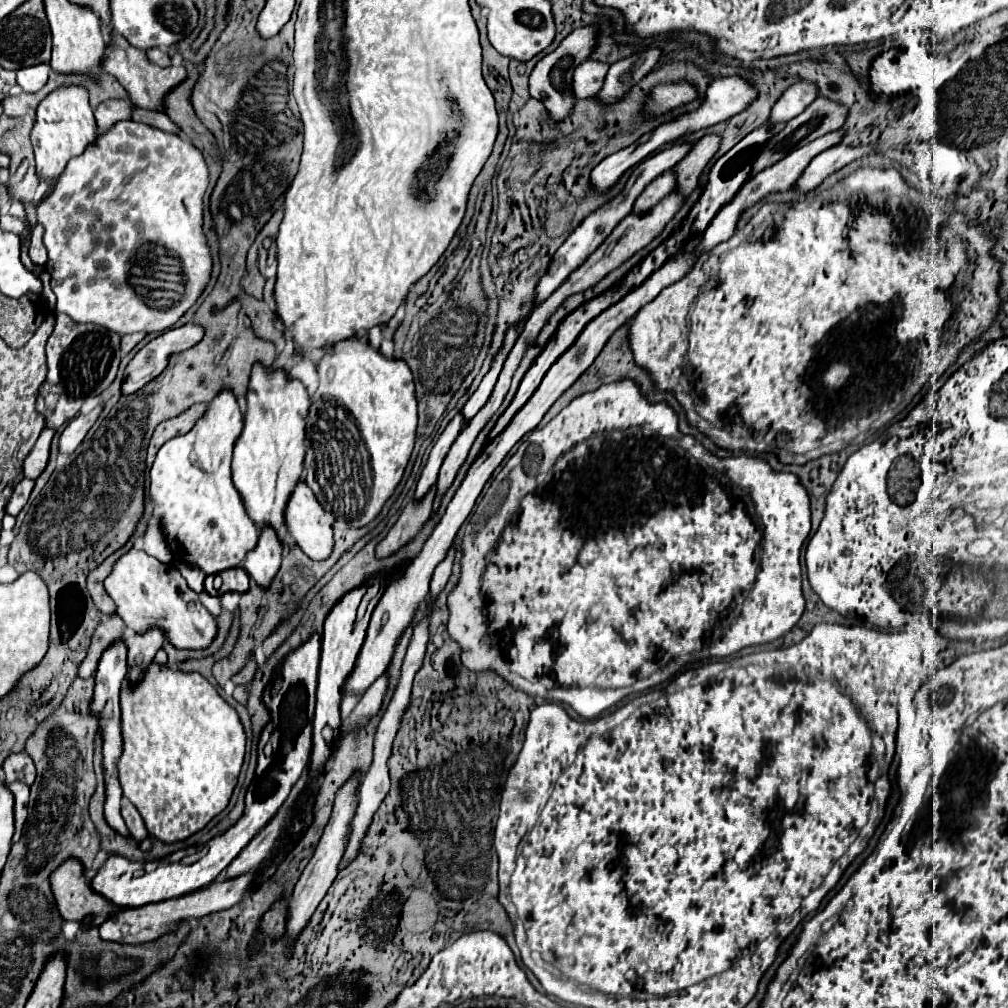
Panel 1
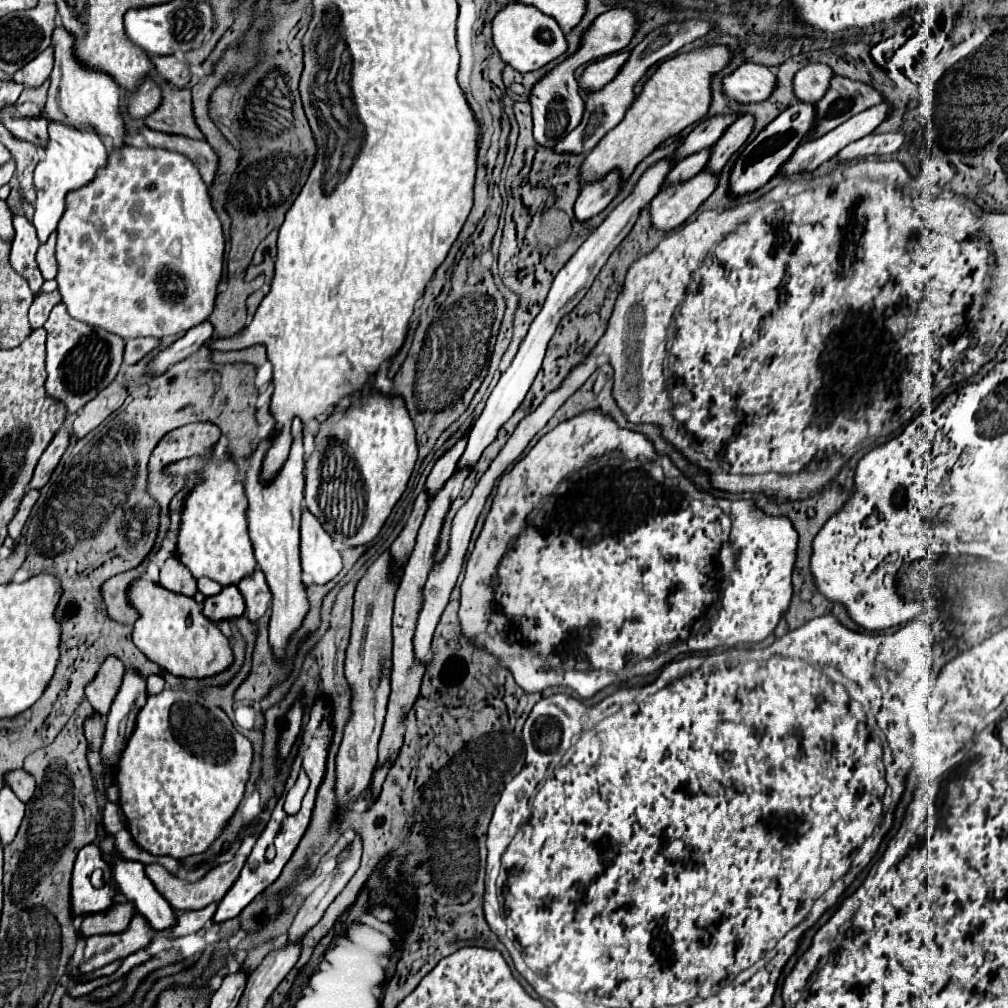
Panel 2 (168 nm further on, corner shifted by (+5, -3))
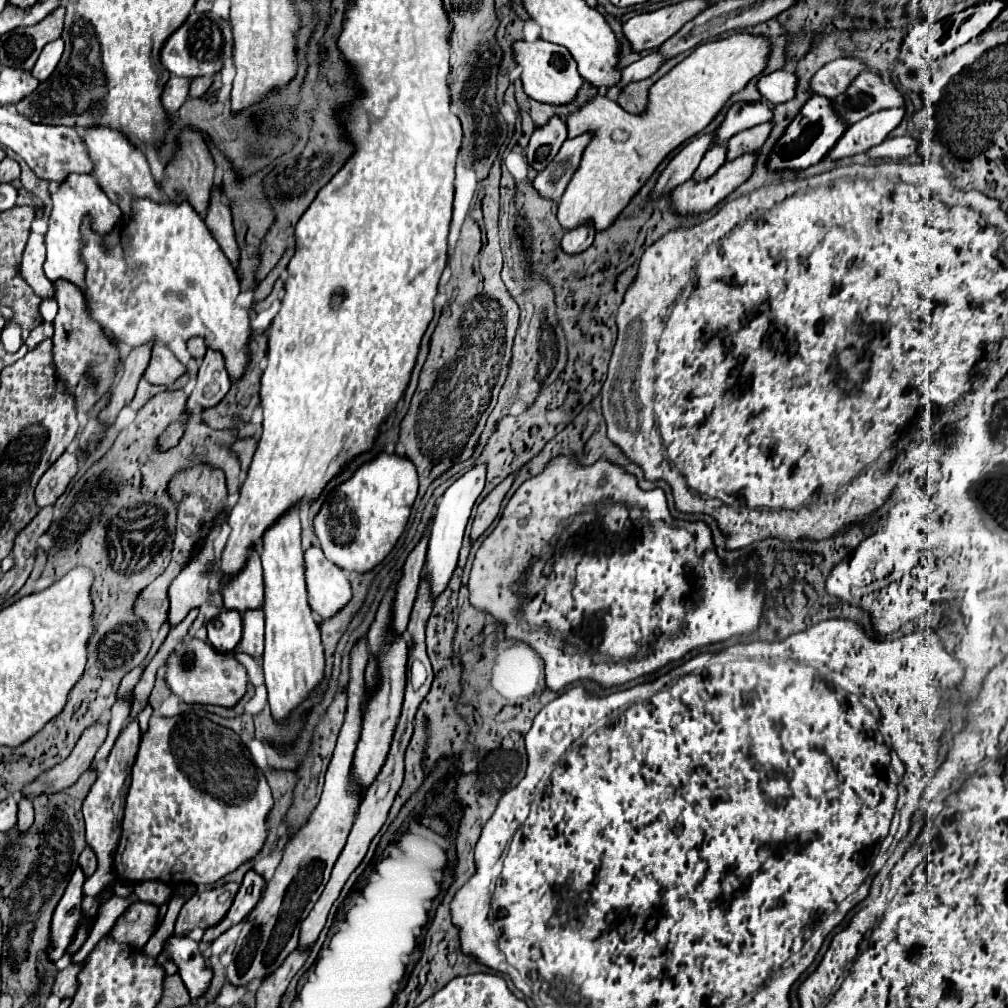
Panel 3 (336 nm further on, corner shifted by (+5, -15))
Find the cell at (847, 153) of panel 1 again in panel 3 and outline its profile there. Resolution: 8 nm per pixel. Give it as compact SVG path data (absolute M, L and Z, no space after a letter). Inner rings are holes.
M898 136L898 138L886 138L882 144L868 150L870 158L880 160L902 160L908 158L918 150L918 142L910 136Z

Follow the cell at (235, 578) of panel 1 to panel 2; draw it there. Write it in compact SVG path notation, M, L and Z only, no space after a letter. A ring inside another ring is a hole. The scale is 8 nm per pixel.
M224 586L214 598L216 598L216 608L214 608L212 618L210 618L214 622L242 616L242 612L246 608L244 598L236 586Z

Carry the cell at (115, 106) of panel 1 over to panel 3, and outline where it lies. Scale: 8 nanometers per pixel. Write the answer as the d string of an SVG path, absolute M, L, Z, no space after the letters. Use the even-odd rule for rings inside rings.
M170 76L164 94L162 94L162 102L168 108L170 114L174 114L186 100L188 100L188 92L190 92L190 84L192 78L178 78L178 76Z

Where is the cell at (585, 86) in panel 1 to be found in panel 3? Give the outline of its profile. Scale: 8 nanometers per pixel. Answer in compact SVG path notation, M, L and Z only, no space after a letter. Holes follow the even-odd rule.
M652 52L648 54L646 58L630 64L624 68L624 74L622 74L622 86L624 84L630 84L634 80L644 80L648 76L652 76L654 72L658 72L658 68L664 64L664 56L660 52Z

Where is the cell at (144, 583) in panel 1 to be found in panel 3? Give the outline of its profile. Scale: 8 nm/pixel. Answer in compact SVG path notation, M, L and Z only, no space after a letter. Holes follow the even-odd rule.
M196 638L184 642L182 648L170 656L166 678L168 678L170 690L176 696L180 696L186 704L212 704L212 706L224 706L224 708L234 708L240 702L240 698L246 694L246 684L248 684L244 666L238 664L232 654L218 656L218 652L210 648L210 644ZM186 652L194 654L194 662L190 666L184 664Z

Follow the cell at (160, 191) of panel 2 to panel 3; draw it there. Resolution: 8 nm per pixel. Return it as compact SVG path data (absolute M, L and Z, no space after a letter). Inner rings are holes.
M136 200L134 202L134 218L120 218L118 226L114 228L112 234L108 234L106 238L98 238L98 234L94 234L90 228L88 228L88 222L84 222L82 226L82 236L84 236L84 250L82 250L82 256L86 260L86 304L88 304L88 310L90 314L94 316L94 320L100 322L102 328L108 328L116 340L120 340L122 344L128 344L128 346L138 346L138 344L146 344L146 340L156 340L156 342L164 342L164 344L170 344L174 338L182 338L182 340L190 340L192 336L202 336L206 340L206 346L220 352L224 356L224 364L226 364L226 370L228 370L228 376L232 382L238 382L244 372L246 372L246 366L250 362L250 352L248 352L248 342L250 342L250 336L252 336L252 328L250 328L250 316L248 316L248 310L242 308L236 298L240 294L240 282L238 282L238 276L234 272L234 268L230 268L230 262L226 260L226 256L222 256L222 250L218 250L218 242L210 236L210 230L206 228L206 224L202 220L198 220L198 216L194 216L194 212L190 212L190 206L188 204L156 204L152 200Z

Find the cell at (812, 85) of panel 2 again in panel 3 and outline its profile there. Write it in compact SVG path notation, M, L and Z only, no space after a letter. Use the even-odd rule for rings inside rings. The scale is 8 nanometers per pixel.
M838 58L816 72L816 76L812 78L812 90L814 94L836 98L846 92L854 78L864 70L866 64L858 58Z

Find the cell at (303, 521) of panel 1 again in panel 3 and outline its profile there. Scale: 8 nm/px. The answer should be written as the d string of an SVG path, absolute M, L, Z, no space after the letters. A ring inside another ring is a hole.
M308 548L304 560L310 608L320 620L328 620L338 614L352 598L348 574L336 564L330 564L320 548Z

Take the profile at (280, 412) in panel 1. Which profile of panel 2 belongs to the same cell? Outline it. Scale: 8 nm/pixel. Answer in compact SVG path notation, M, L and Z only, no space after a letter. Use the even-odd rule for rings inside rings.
M292 420L292 448L284 462L284 466L278 470L278 474L270 482L262 482L262 464L264 456L270 448L270 440L260 442L250 456L246 458L248 470L244 476L244 494L248 500L246 520L248 520L248 532L254 546L256 562L260 570L266 574L266 582L272 590L272 614L270 614L270 644L274 644L274 656L282 658L286 642L290 634L302 624L306 612L308 612L308 600L306 590L300 580L300 510L304 500L304 448L302 448L302 420Z

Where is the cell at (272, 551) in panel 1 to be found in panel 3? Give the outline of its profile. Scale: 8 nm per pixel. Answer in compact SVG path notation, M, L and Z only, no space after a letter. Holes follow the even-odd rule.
M258 608L256 612L246 612L242 620L244 620L244 634L240 640L240 648L252 658L260 658L264 646L264 614Z

